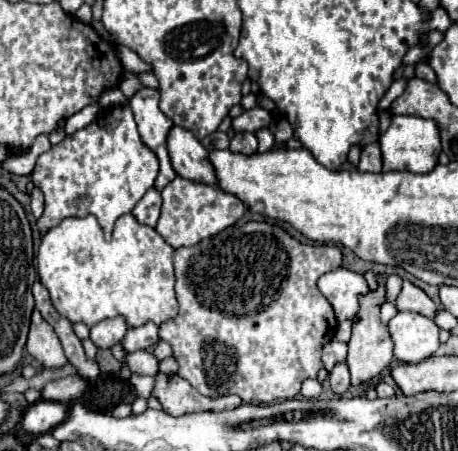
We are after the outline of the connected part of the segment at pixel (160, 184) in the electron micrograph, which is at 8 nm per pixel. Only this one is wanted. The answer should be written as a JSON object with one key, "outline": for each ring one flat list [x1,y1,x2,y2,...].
{"outline":[[144,86,130,98,130,108,134,112,138,132,144,144,148,144,148,148,152,148,160,160,160,172,154,188,162,190,168,182,176,178,176,172,170,164,168,150,166,150,166,136,174,122,158,108,158,100,160,100,160,92]]}

